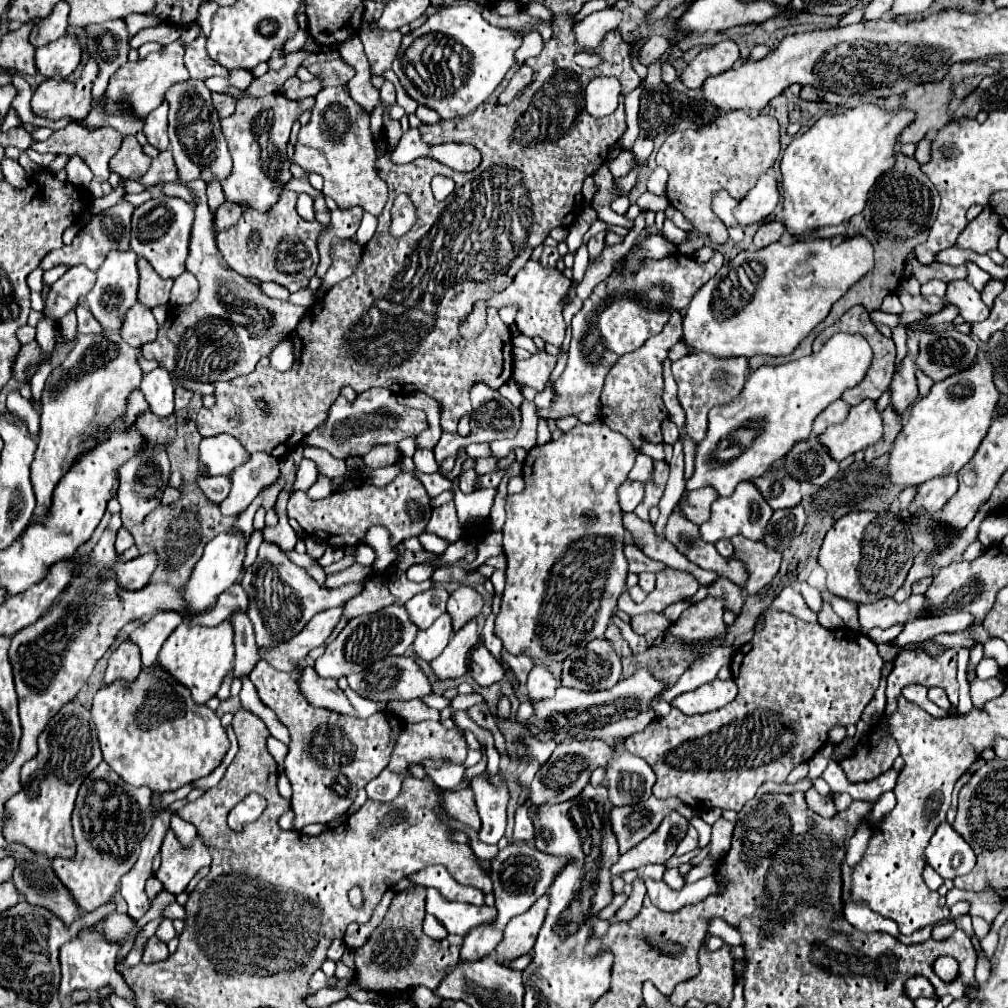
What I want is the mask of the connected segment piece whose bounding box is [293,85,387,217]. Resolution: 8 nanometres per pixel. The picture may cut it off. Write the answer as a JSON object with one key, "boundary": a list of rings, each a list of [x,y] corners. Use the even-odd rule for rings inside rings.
{"boundary":[[[325,87],[317,95],[311,121],[301,127],[295,147],[295,161],[311,173],[319,173],[325,179],[323,193],[337,201],[339,207],[361,205],[367,213],[379,217],[387,203],[387,185],[381,181],[375,161],[377,145],[369,129],[369,113],[353,101],[349,87]]]}

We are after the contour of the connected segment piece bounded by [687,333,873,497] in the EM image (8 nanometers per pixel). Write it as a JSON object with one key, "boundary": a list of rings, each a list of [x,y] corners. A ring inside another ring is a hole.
{"boundary":[[[835,333],[817,353],[783,365],[763,365],[753,371],[739,399],[737,396],[731,403],[709,411],[709,433],[703,447],[697,447],[695,473],[687,481],[687,489],[713,485],[721,497],[729,497],[739,481],[765,473],[797,441],[809,437],[813,421],[821,411],[837,401],[843,391],[865,379],[871,359],[873,351],[863,335]],[[723,451],[729,451],[729,455],[723,457]]]}

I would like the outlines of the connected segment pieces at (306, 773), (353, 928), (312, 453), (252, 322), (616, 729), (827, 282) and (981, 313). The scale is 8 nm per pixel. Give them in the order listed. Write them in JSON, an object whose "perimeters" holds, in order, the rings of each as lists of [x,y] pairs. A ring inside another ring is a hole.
{"perimeters":[[[[263,659],[249,675],[259,699],[275,711],[277,719],[289,729],[291,743],[285,757],[285,775],[291,781],[291,809],[295,813],[295,829],[301,831],[309,823],[331,823],[345,815],[357,797],[357,791],[377,777],[389,763],[393,745],[401,735],[403,721],[389,711],[379,711],[369,719],[357,719],[329,709],[313,707],[297,687],[297,671],[277,673]]],[[[389,889],[389,891],[383,895],[381,903],[377,905],[377,909],[373,911],[373,917],[371,917],[367,923],[351,923],[351,925],[347,927],[345,945],[347,945],[349,949],[359,949],[361,945],[365,945],[365,941],[371,937],[373,929],[377,929],[377,925],[383,921],[385,913],[387,913],[387,909],[389,909],[389,901],[391,901],[393,897],[395,897],[395,891]]],[[[307,447],[303,451],[303,455],[307,459],[313,459],[317,463],[319,473],[331,477],[331,479],[346,475],[346,462],[342,459],[337,459],[329,453],[325,453],[325,449],[317,449],[317,447]]],[[[193,181],[187,187],[195,193],[195,223],[185,265],[187,271],[199,279],[199,297],[187,307],[177,307],[177,313],[173,307],[167,323],[159,329],[157,339],[143,345],[141,351],[145,359],[157,361],[177,379],[199,383],[231,381],[251,373],[257,361],[281,343],[281,339],[297,325],[297,307],[289,301],[265,297],[259,287],[251,285],[243,275],[233,273],[233,269],[225,265],[215,245],[213,215],[207,207],[205,183]],[[279,309],[285,311],[285,317],[279,315]]],[[[653,709],[641,712],[634,718],[621,719],[615,723],[610,723],[603,728],[587,731],[584,736],[577,736],[579,740],[592,739],[594,737],[603,739],[608,744],[615,738],[626,738],[636,732],[643,731],[645,727],[656,717]]],[[[863,235],[837,237],[839,241],[833,243],[833,239],[811,239],[811,241],[797,241],[797,243],[781,243],[775,241],[763,249],[756,251],[742,251],[733,259],[733,266],[739,267],[744,262],[761,261],[765,263],[765,275],[761,277],[759,289],[751,297],[749,305],[745,305],[741,311],[727,319],[719,319],[713,309],[713,293],[717,288],[715,281],[710,279],[695,295],[693,301],[687,307],[685,319],[683,319],[683,339],[693,347],[693,351],[711,353],[715,357],[753,357],[753,355],[789,355],[793,349],[813,331],[817,323],[821,323],[835,301],[839,301],[851,285],[855,285],[861,277],[865,277],[873,265],[875,265],[875,253],[873,245]]],[[[967,281],[949,283],[945,303],[957,305],[967,323],[985,321],[989,317],[989,307],[981,301],[981,293],[977,289],[973,289]]]]}

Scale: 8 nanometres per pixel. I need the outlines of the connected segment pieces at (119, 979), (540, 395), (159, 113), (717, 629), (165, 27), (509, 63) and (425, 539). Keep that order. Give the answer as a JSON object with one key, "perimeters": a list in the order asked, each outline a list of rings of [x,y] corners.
{"perimeters":[[[[81,931],[77,935],[77,939],[65,943],[61,947],[61,987],[59,993],[61,997],[73,993],[75,989],[87,989],[87,991],[97,991],[102,987],[113,988],[113,993],[125,998],[133,1003],[134,994],[122,975],[115,971],[115,961],[117,961],[117,953],[119,953],[121,945],[119,943],[109,943],[99,931]]],[[[550,380],[547,382],[545,389],[537,392],[534,403],[540,408],[550,408],[552,404],[553,391]]],[[[165,101],[153,109],[147,119],[145,119],[145,135],[151,145],[155,145],[159,151],[165,151],[169,147],[169,137],[167,137],[167,127],[169,127],[169,105]]],[[[705,597],[703,601],[687,607],[681,617],[669,627],[669,631],[687,643],[699,643],[707,639],[719,641],[721,637],[717,635],[725,633],[723,611],[725,601],[717,597]]],[[[169,23],[141,29],[129,42],[130,49],[138,49],[147,42],[157,42],[163,46],[179,39],[181,28]]],[[[465,3],[445,5],[445,7],[439,7],[433,15],[429,15],[429,19],[427,19],[427,33],[431,33],[431,31],[443,33],[443,35],[447,35],[451,39],[457,39],[461,45],[465,45],[469,51],[473,51],[473,71],[453,95],[447,95],[445,99],[427,97],[427,95],[421,93],[405,74],[400,60],[414,40],[423,34],[420,28],[403,35],[399,49],[400,56],[395,59],[391,69],[398,76],[408,95],[411,95],[421,105],[429,105],[431,109],[435,109],[441,115],[441,119],[447,119],[447,121],[449,119],[457,119],[457,117],[465,117],[473,109],[477,109],[481,103],[487,101],[487,97],[497,89],[497,85],[503,81],[507,71],[517,63],[515,51],[521,47],[521,41],[523,41],[521,33],[511,31],[511,29],[493,27],[489,21],[483,19],[483,15],[477,9],[473,9],[473,7],[465,5]]],[[[421,533],[421,535],[419,535],[419,541],[421,541],[421,545],[425,547],[425,551],[435,553],[435,555],[441,555],[441,553],[449,547],[449,543],[447,543],[445,539],[441,539],[441,537],[433,535],[433,533]]]]}

